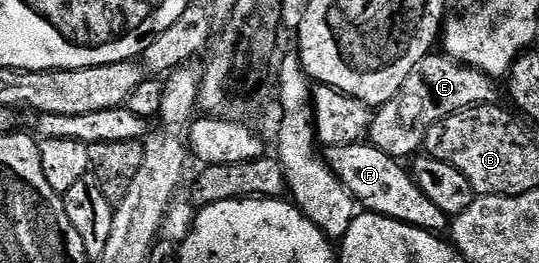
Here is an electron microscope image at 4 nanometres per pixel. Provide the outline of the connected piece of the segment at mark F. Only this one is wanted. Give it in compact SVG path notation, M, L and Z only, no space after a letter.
M369 141L327 146L324 161L363 211L429 230L432 234L441 235L447 229L448 215L440 212L440 207L420 192L420 184L416 184L413 173L407 167L405 170L399 159L380 152L380 148L370 145Z

